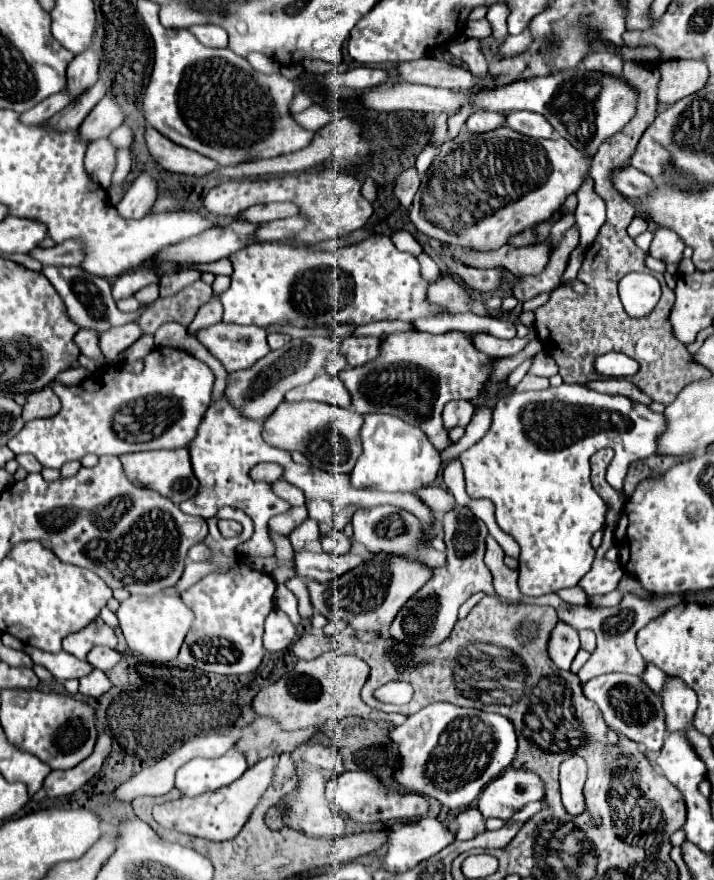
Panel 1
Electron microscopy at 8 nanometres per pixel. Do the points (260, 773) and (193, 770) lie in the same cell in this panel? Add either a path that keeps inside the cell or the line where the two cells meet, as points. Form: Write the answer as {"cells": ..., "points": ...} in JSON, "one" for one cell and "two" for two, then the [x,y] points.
{"cells":"two","points":[[182,796],[195,797],[196,795],[216,791],[216,789],[231,785],[236,779],[240,779],[244,775],[249,766]]}

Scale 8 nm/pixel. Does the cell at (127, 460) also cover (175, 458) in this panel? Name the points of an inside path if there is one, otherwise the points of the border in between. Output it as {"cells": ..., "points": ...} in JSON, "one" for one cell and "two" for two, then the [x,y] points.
{"cells":"one","points":[[151,464]]}

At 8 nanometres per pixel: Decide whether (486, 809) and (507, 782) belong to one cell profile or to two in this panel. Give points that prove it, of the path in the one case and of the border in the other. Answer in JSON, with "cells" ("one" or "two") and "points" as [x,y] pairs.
{"cells":"one","points":[[500,796]]}

